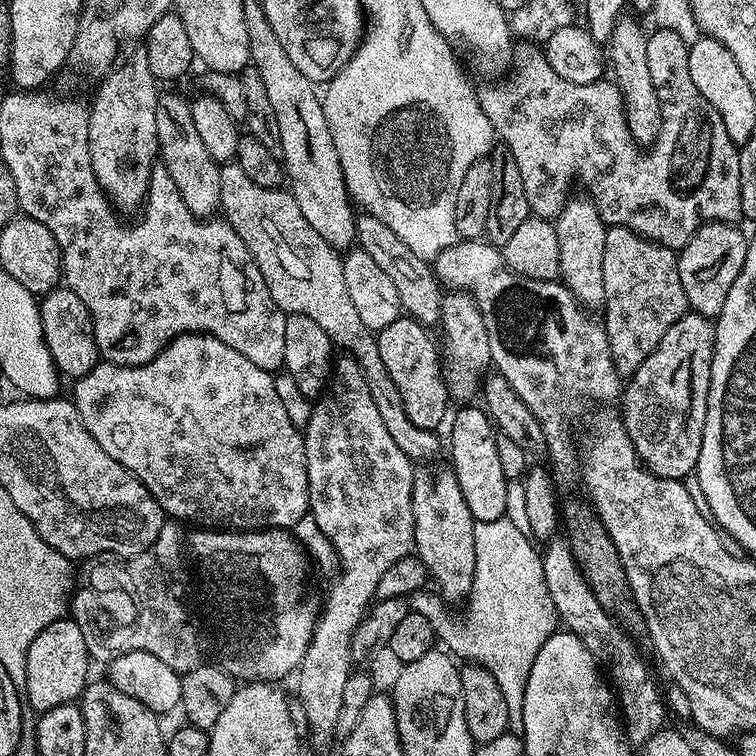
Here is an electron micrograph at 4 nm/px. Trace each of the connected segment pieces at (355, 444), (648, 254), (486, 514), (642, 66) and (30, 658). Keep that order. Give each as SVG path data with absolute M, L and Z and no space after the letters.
M344 354L341 357L341 360L339 357L335 361L326 391L313 403L310 422L302 429L308 475L308 510L318 522L322 534L326 534L326 538L332 543L335 559L340 559L340 573L329 586L324 604L322 600L310 644L295 677L297 680L294 692L306 710L308 732L316 748L324 748L328 743L333 743L336 735L346 678L354 668L352 636L373 603L378 578L382 578L382 574L386 574L386 570L390 570L394 562L409 556L416 542L412 513L413 461L402 454L402 450L398 450L394 443L394 438L390 438L382 417L378 414L378 406L374 406L374 398L370 398L370 386L366 384L364 371L360 369L355 356Z
M609 227L606 246L602 250L602 282L602 323L610 342L612 361L621 378L631 378L638 366L642 366L642 362L654 354L658 342L662 342L662 334L666 334L666 330L670 330L670 326L674 326L674 322L678 322L689 311L688 299L682 290L682 278L678 278L677 253L653 240L647 240L637 232L631 232L629 228Z
M464 406L452 420L452 461L450 467L456 473L462 498L470 506L470 514L477 522L494 522L505 519L506 494L509 480L502 474L502 462L498 462L498 432L483 407Z
M623 17L612 31L612 39L608 42L610 66L614 68L615 81L624 96L624 110L627 114L627 128L637 144L650 146L661 130L661 103L658 102L657 90L650 76L648 56L648 36L641 26Z
M61 618L50 622L38 638L30 642L30 650L26 654L27 703L29 700L37 708L36 712L41 714L56 706L79 701L90 680L88 664L90 657L86 650L86 638L82 638L82 630L75 619Z

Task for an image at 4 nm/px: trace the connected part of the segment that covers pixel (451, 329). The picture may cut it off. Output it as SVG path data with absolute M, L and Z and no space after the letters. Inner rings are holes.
M452 290L447 293L440 311L439 331L444 331L442 348L446 353L446 379L448 391L460 402L468 402L472 395L477 395L482 374L489 371L492 364L490 338L487 336L489 321L482 314L476 299L469 292ZM448 351L448 356L447 352ZM488 368L488 369L487 369Z

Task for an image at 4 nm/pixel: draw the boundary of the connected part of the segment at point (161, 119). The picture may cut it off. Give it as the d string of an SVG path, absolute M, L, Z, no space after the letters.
M161 91L156 97L154 110L156 123L156 147L162 166L174 178L182 202L195 216L208 218L220 207L220 170L221 165L206 151L206 145L194 126L191 103L183 100L176 92Z

